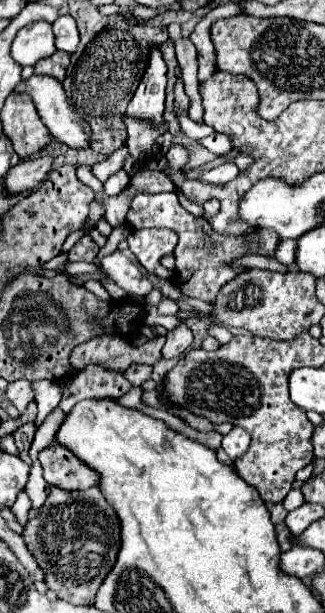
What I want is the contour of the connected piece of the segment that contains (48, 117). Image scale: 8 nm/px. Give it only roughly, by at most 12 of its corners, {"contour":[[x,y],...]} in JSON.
{"contour":[[31,75],[17,91],[33,99],[57,141],[89,145],[89,125],[69,107],[63,83]]}

